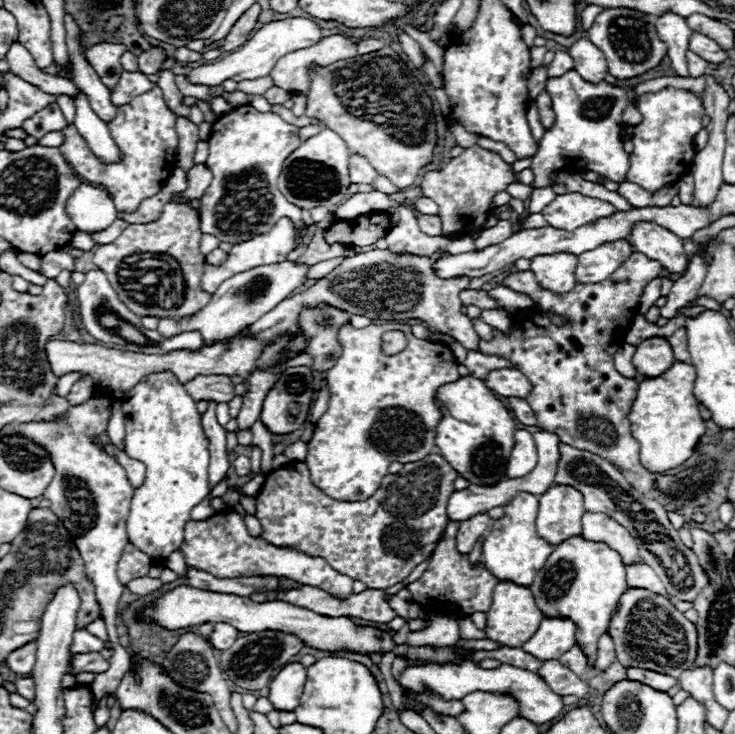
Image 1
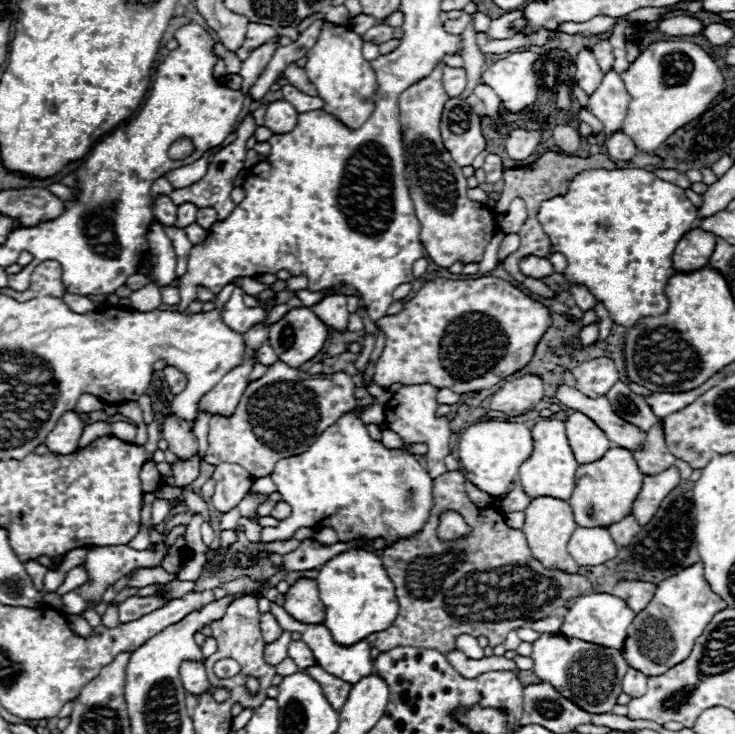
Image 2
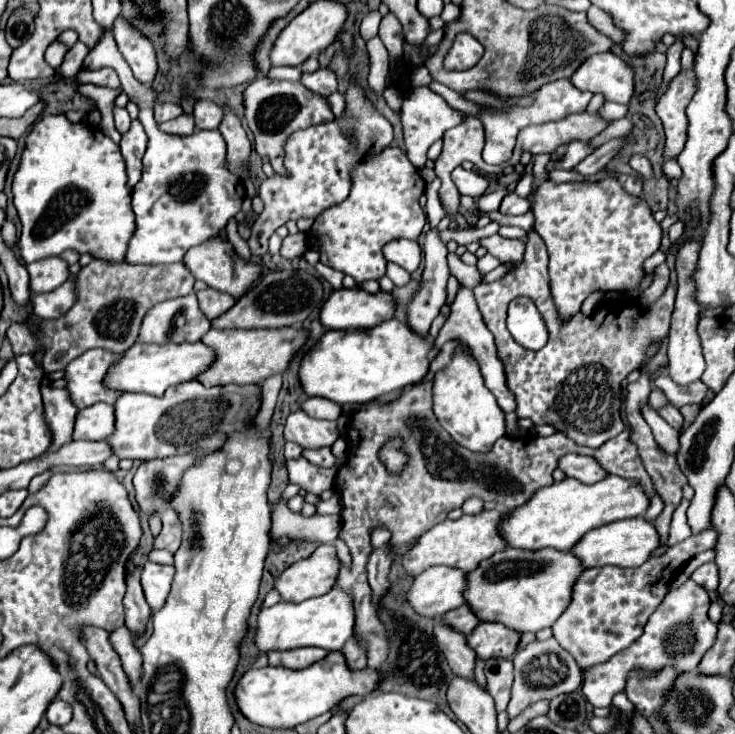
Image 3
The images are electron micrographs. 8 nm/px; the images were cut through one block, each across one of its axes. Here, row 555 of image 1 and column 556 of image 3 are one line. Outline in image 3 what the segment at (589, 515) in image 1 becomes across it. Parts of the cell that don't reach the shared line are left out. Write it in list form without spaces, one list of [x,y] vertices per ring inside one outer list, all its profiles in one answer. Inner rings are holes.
[[[706,528],[704,532],[692,534],[676,546],[670,546],[664,556],[650,558],[638,568],[602,566],[584,570],[572,586],[572,602],[552,624],[554,638],[574,656],[582,670],[608,660],[618,650],[628,648],[628,644],[640,638],[644,624],[666,596],[668,584],[674,580],[674,576],[678,576],[682,566],[696,554],[714,548],[714,544],[716,532],[712,528]]]

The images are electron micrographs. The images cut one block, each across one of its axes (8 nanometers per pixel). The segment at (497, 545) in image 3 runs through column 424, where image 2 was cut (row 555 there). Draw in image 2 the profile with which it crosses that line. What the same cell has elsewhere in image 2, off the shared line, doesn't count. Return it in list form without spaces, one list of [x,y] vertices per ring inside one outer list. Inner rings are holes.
[[[532,498],[528,508],[524,510],[524,514],[526,514],[526,522],[524,522],[522,532],[526,534],[526,542],[532,550],[532,556],[550,570],[564,570],[568,574],[576,574],[578,566],[566,548],[572,532],[576,530],[576,522],[574,522],[570,504],[560,502],[556,498]]]

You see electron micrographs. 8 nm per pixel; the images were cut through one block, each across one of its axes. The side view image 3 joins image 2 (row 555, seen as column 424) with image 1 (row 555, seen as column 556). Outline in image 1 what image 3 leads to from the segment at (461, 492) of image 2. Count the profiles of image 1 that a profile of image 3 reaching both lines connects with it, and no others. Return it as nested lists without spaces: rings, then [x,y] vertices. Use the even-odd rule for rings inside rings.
[[[448,522],[444,530],[444,538],[436,544],[436,550],[432,552],[428,570],[422,574],[420,580],[408,586],[410,598],[416,604],[422,604],[428,610],[434,610],[436,614],[448,614],[448,612],[462,612],[462,614],[474,614],[474,612],[488,612],[492,604],[492,592],[496,586],[496,578],[484,570],[484,566],[470,568],[468,556],[458,554],[456,550],[456,522]]]

